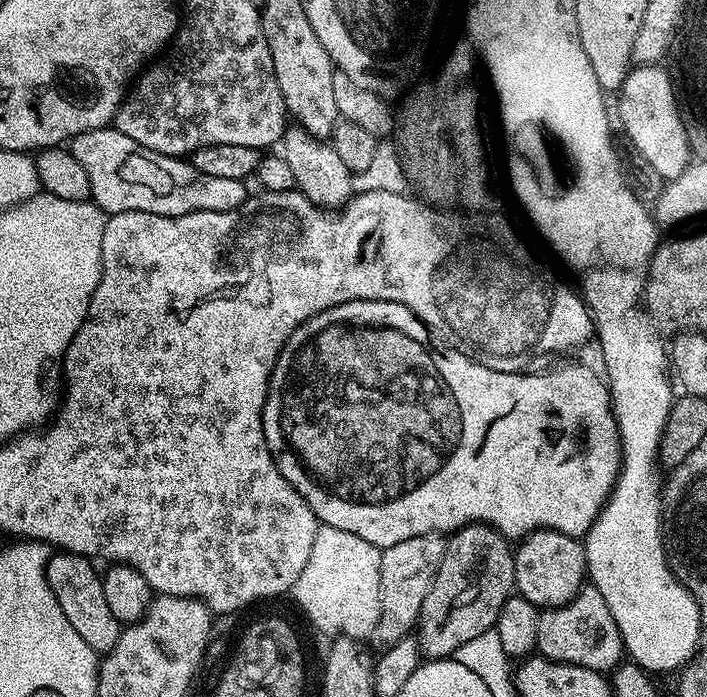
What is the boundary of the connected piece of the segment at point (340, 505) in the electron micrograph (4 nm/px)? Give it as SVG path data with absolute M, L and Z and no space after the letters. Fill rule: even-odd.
M351 300L345 304L334 306L306 322L302 322L302 326L298 326L298 330L294 330L290 334L290 338L284 343L278 354L272 377L268 383L268 393L266 394L264 413L262 414L262 430L266 438L266 446L278 466L282 478L286 478L286 482L290 482L290 486L296 488L298 494L302 494L302 498L310 506L310 510L314 510L314 514L321 525L346 530L350 534L358 534L358 538L370 542L374 547L381 550L394 546L394 542L406 542L412 536L422 536L431 532L453 534L468 524L492 525L496 531L512 542L519 541L521 538L530 535L530 533L539 531L540 528L548 528L551 532L561 532L567 536L580 538L592 528L592 523L596 521L598 514L604 508L604 503L608 501L608 496L612 493L612 487L616 485L616 476L620 473L620 435L616 429L616 419L612 416L612 397L608 394L607 383L599 375L597 376L584 364L564 364L561 368L554 369L553 367L543 375L536 377L515 372L495 372L486 366L475 364L474 361L462 354L437 346L428 329L421 325L420 320L413 312L406 310L406 306L386 302L385 300Z

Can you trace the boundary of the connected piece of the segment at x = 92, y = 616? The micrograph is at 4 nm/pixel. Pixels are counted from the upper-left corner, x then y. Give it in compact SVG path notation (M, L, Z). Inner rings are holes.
M60 550L49 555L46 574L50 590L58 598L62 614L66 614L66 622L74 626L77 634L86 641L86 646L90 646L98 654L103 654L110 651L114 642L118 642L122 625L118 618L114 618L110 606L106 603L104 581L101 573L96 573L95 566L97 567L89 557Z

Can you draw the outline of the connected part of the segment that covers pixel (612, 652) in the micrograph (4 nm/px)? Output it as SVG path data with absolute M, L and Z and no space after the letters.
M590 582L585 583L566 606L546 608L539 613L536 652L559 664L573 664L605 674L619 667L626 656L618 622L614 622L614 614L610 614L606 598L602 598Z

